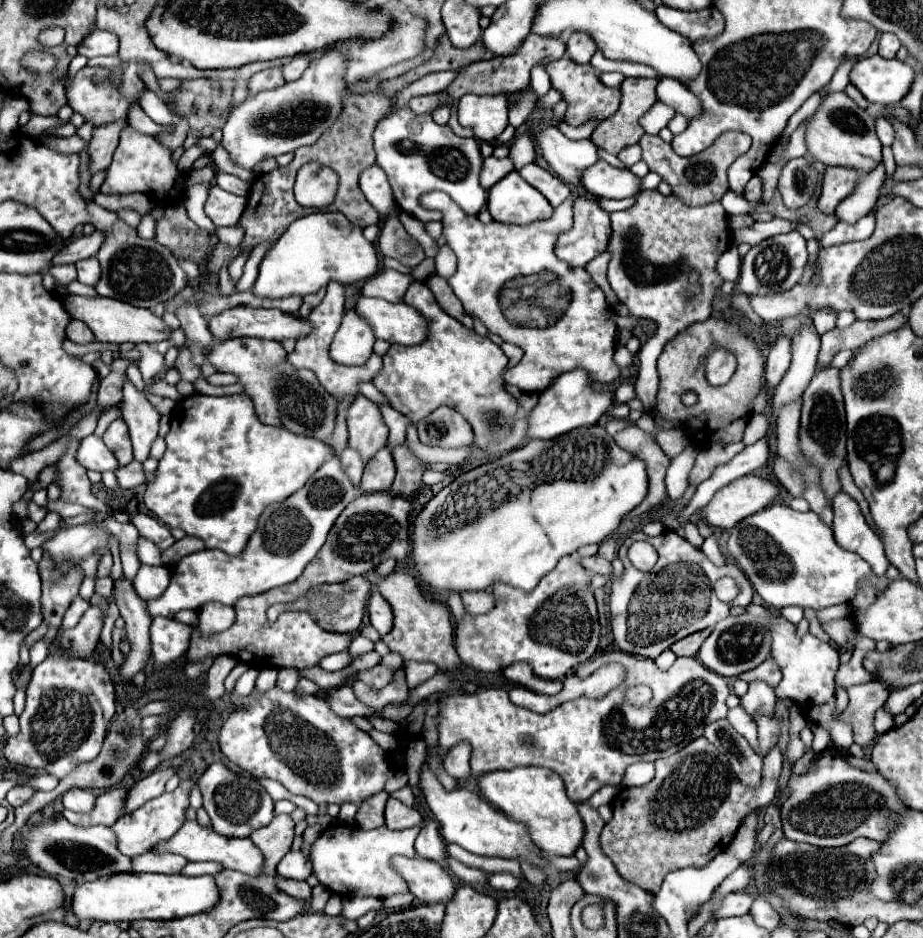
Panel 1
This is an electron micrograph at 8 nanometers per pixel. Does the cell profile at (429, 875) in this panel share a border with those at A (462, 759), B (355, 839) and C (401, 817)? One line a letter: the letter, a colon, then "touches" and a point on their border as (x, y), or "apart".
A: apart
B: touches (396, 870)
C: apart

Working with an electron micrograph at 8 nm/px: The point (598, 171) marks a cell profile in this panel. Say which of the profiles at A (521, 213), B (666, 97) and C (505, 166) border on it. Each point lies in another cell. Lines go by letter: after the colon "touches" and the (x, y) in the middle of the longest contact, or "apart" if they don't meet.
A: apart
B: apart
C: apart

